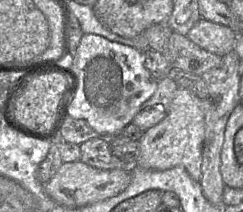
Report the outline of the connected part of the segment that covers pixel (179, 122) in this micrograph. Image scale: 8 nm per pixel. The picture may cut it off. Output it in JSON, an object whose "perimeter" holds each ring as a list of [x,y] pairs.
{"perimeter":[[[178,88],[167,116],[145,131],[138,141],[136,165],[142,169],[158,171],[180,166],[192,179],[200,182],[204,136],[205,120],[202,101],[190,91]]]}

